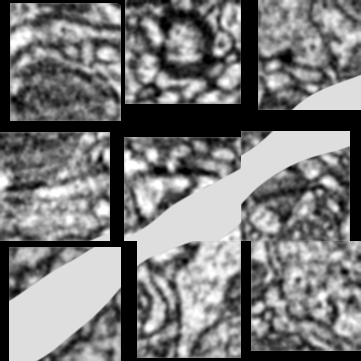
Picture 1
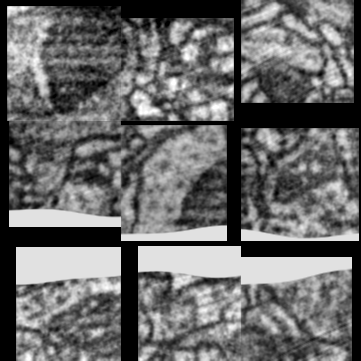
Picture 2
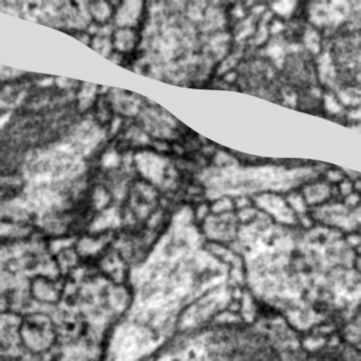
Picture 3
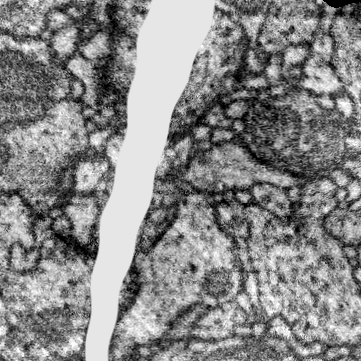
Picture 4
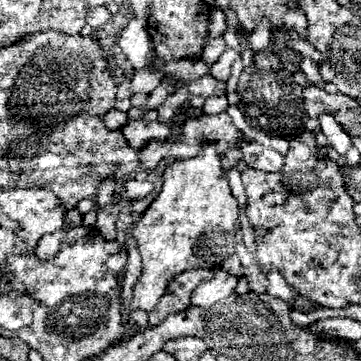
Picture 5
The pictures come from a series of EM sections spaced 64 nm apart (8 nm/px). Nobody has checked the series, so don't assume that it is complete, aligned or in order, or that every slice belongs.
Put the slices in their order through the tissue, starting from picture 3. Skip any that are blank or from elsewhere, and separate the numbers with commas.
3, 4, 5, 1, 2

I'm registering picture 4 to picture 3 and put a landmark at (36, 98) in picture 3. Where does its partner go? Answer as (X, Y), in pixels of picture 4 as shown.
(0, 66)

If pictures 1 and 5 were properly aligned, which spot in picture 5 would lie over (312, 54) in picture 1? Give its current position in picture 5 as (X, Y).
(299, 38)

